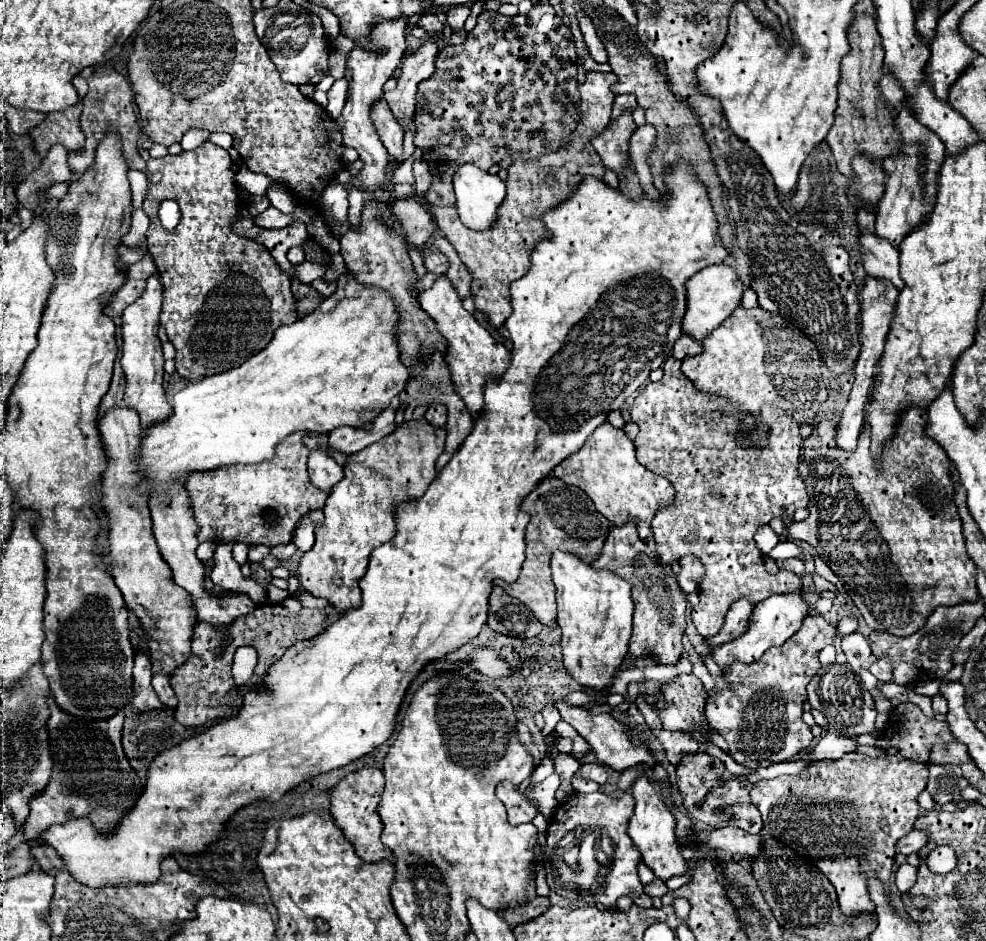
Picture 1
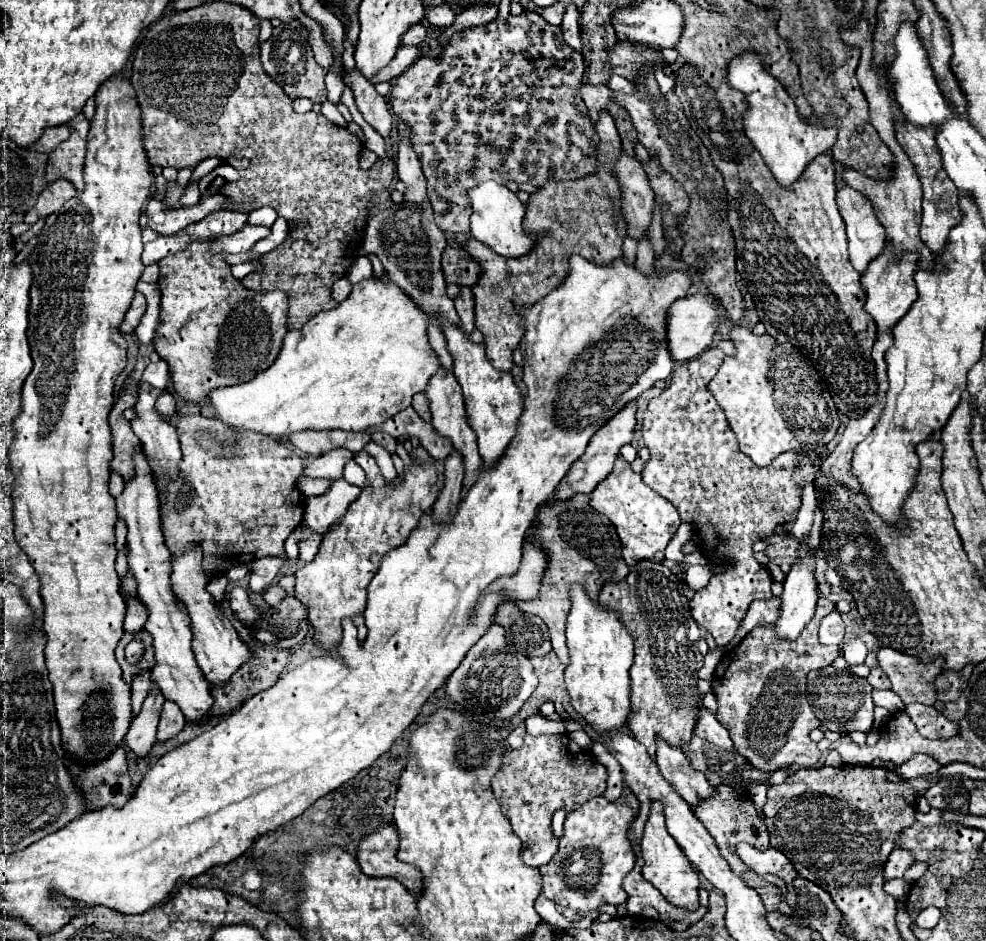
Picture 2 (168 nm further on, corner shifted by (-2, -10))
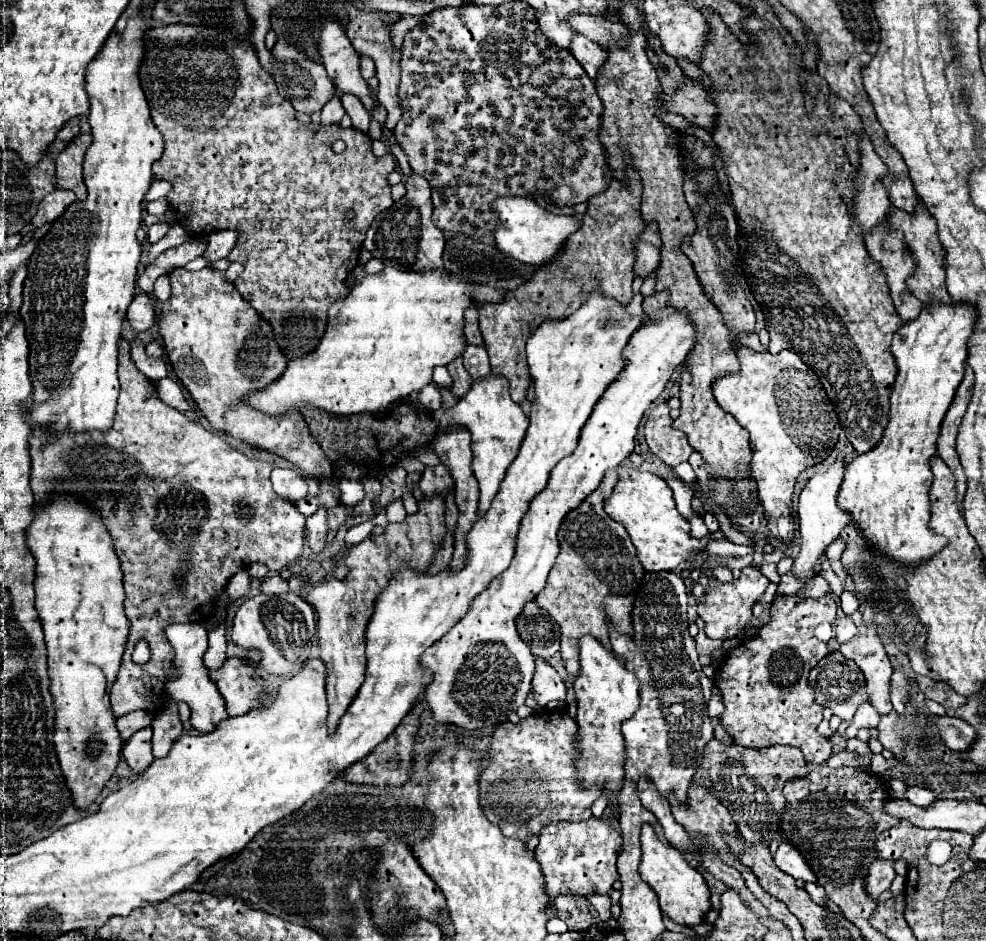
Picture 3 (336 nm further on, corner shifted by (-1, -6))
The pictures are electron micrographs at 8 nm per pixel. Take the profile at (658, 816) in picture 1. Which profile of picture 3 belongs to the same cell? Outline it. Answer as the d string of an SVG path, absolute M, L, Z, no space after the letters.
M645 823L641 829L641 849L643 849L643 859L639 865L639 873L641 873L641 879L645 879L653 887L653 891L659 895L661 911L667 913L679 925L701 923L705 911L711 909L709 889L707 889L703 875L685 861L679 849L665 845L657 837L655 829L651 829L649 823Z

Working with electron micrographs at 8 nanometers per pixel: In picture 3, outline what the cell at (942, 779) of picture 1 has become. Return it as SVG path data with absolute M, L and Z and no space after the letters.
M911 785L911 787L907 789L905 797L907 797L913 805L917 805L917 807L927 807L927 805L931 805L931 801L937 801L937 797L935 797L935 793L933 793L931 789L915 787L915 785Z

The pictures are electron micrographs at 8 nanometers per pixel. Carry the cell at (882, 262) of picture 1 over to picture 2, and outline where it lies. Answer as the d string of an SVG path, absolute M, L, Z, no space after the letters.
M844 181L838 185L836 189L836 203L838 203L838 211L846 223L846 233L848 233L848 243L850 243L850 261L854 265L854 269L858 273L864 273L868 263L872 259L876 259L878 255L882 255L884 247L886 247L886 235L884 235L884 227L878 221L872 203L868 201L866 195L862 195L860 191L852 189L850 185L846 185Z

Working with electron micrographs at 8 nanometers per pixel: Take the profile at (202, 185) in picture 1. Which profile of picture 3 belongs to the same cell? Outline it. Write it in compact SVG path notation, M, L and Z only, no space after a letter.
M177 267L169 273L169 279L171 297L161 305L157 321L163 349L177 379L191 393L213 429L289 459L305 471L305 477L329 477L333 465L311 437L309 427L299 413L271 417L241 403L243 395L269 385L285 371L287 357L279 351L271 325L267 325L239 291L235 291L235 285L227 281L225 271L215 271L211 267L187 271Z

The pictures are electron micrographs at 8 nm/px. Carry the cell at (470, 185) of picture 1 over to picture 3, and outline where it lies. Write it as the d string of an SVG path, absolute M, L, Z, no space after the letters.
M505 195L495 199L491 203L491 211L495 211L499 225L493 231L495 245L505 255L511 255L519 259L521 263L529 265L541 265L549 263L549 259L555 257L555 253L561 249L567 235L579 229L579 221L569 215L553 215L551 211L539 207L533 197L527 195Z

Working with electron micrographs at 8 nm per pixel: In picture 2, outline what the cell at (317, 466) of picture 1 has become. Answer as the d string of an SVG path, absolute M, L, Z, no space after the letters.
M338 479L332 483L328 493L320 497L308 497L304 509L310 529L320 535L328 533L332 527L336 527L336 523L340 523L344 511L360 493L362 493L360 487L350 485L344 479Z

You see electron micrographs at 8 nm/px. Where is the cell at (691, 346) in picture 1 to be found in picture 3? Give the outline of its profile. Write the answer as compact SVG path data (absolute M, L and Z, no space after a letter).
M741 333L737 344L739 345L747 345L748 347L751 347L754 351L757 351L758 353L764 352L764 347L759 342L758 335L756 333Z

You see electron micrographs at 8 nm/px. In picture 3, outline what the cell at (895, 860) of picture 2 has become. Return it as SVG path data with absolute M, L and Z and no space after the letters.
M875 859L869 867L869 875L867 875L867 893L877 899L877 895L881 891L887 891L895 879L895 867L893 861L887 859Z

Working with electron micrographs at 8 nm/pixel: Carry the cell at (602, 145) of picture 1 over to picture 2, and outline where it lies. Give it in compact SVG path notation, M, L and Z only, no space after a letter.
M622 153L616 163L616 175L622 185L622 213L628 221L628 235L640 241L648 235L654 211L654 191L642 165Z

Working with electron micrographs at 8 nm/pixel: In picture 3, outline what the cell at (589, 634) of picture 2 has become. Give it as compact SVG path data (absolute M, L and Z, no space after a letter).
M585 635L579 639L579 675L573 681L577 697L577 741L581 757L577 761L579 779L585 783L605 783L605 791L617 795L623 783L625 745L621 735L621 723L629 719L639 707L639 683L631 671L627 671L623 659L607 649L599 639Z

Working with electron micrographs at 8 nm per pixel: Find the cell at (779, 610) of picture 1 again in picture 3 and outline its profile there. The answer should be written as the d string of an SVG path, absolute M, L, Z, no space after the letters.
M837 457L835 463L829 465L829 469L813 475L799 495L797 519L799 519L801 549L793 563L793 575L799 577L805 585L811 581L811 577L817 575L815 565L821 561L825 549L839 537L843 527L847 527L847 523L851 523L851 515L847 515L847 511L837 507L837 493L839 493L839 485L843 479L843 471L845 471L845 457Z

